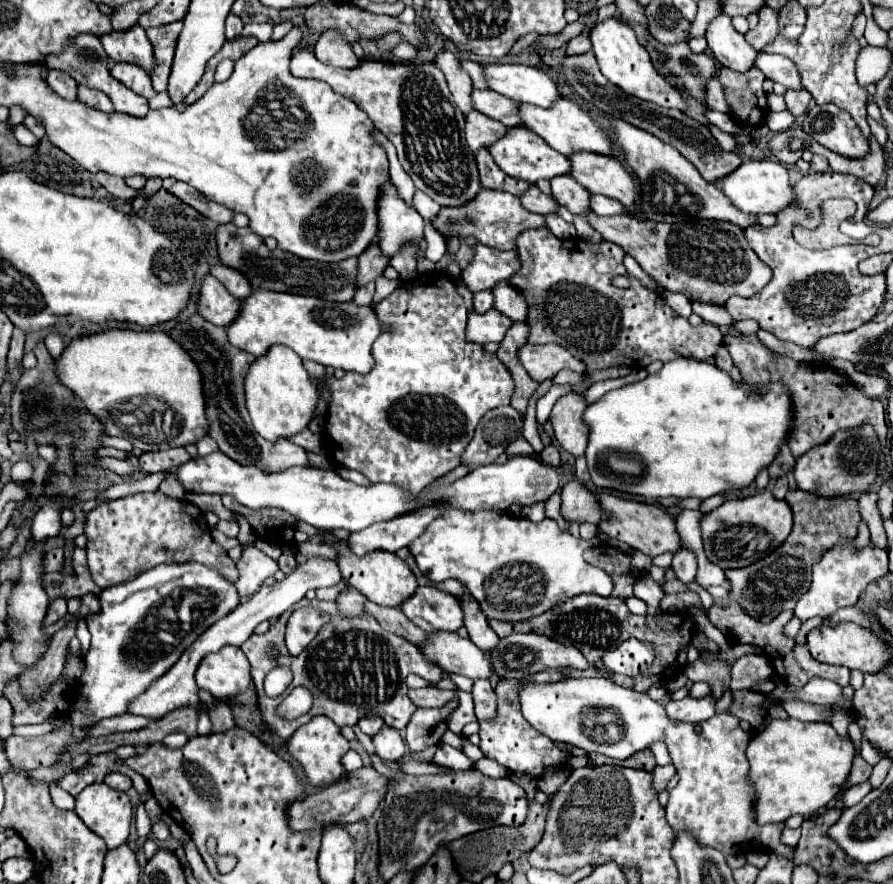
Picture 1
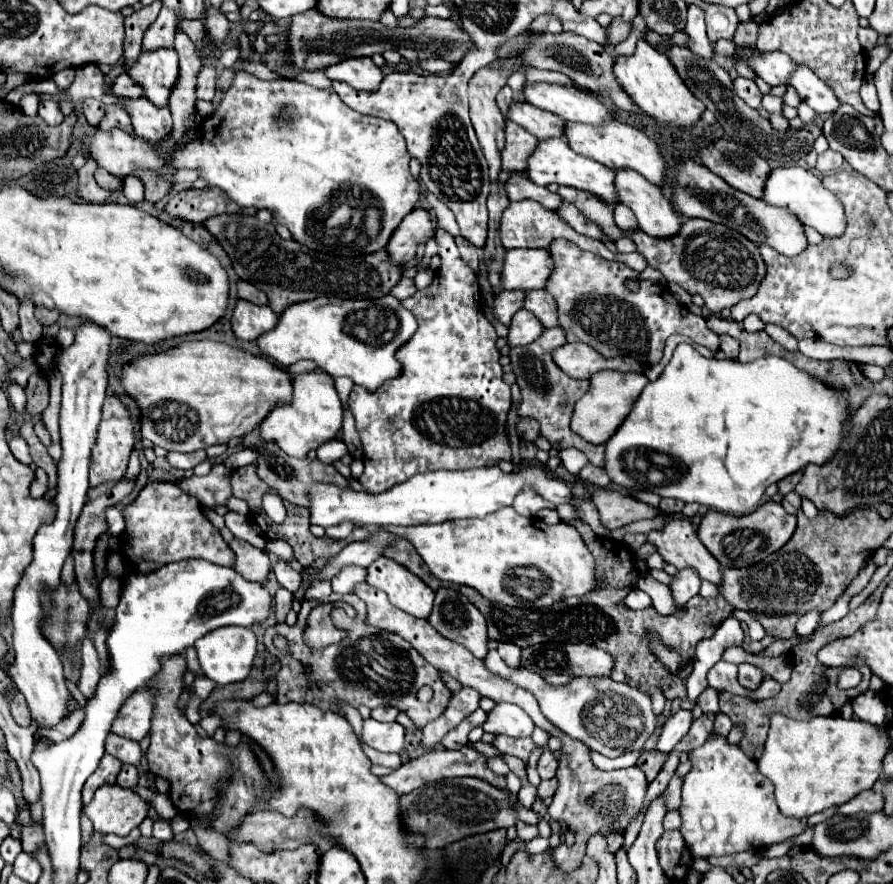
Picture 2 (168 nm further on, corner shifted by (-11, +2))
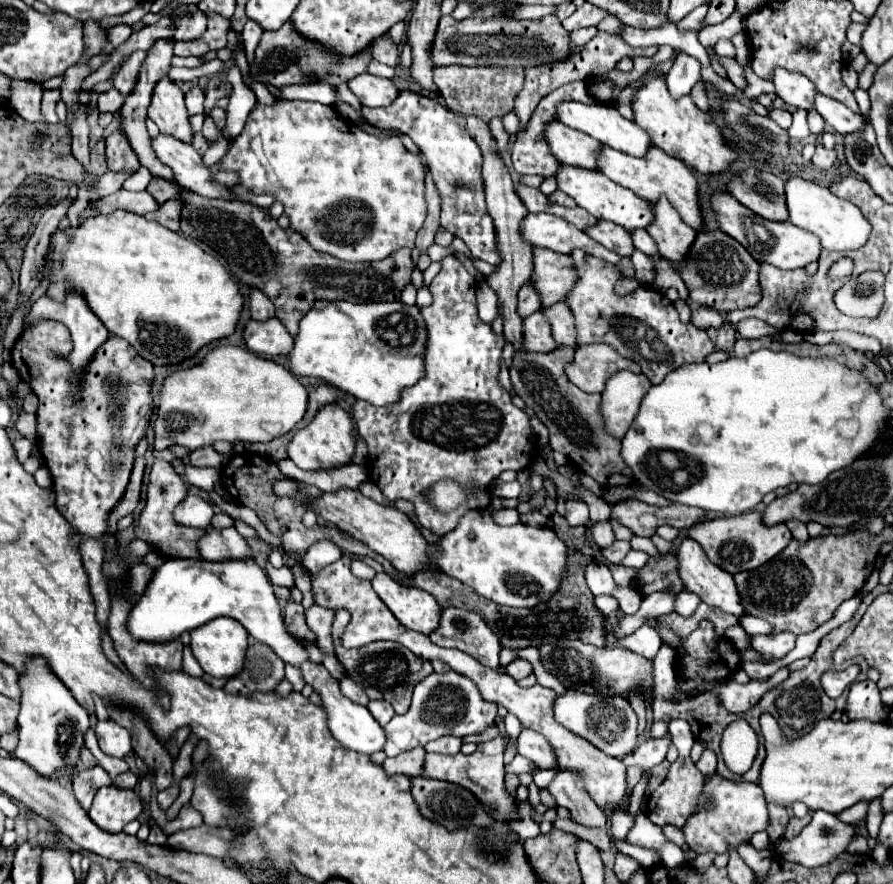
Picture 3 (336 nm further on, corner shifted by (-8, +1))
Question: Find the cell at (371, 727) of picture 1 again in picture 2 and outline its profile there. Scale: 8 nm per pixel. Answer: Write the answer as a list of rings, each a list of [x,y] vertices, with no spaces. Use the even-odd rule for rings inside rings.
[[[377,707],[371,711],[371,717],[377,721],[395,721],[399,711],[395,707]]]

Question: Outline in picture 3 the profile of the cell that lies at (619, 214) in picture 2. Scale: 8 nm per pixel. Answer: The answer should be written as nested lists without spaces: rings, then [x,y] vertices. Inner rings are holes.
[[[630,230],[630,236],[632,236],[632,242],[634,242],[634,248],[642,250],[646,256],[658,252],[656,242],[650,238],[650,234],[646,230]]]

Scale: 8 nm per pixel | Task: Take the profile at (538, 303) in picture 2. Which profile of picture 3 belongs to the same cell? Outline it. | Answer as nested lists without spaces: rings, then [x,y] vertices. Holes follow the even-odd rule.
[[[556,302],[554,306],[548,306],[548,308],[542,306],[540,312],[548,318],[548,322],[550,322],[550,326],[552,326],[554,340],[556,340],[558,344],[566,344],[566,346],[576,348],[574,318],[572,318],[572,312],[570,312],[568,304],[564,304],[564,302]]]

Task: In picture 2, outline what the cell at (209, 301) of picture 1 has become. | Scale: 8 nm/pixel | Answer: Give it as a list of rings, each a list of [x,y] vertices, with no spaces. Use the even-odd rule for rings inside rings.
[[[239,299],[233,311],[233,333],[243,341],[257,341],[263,333],[271,331],[277,325],[277,315],[269,305],[257,307],[249,301]]]

